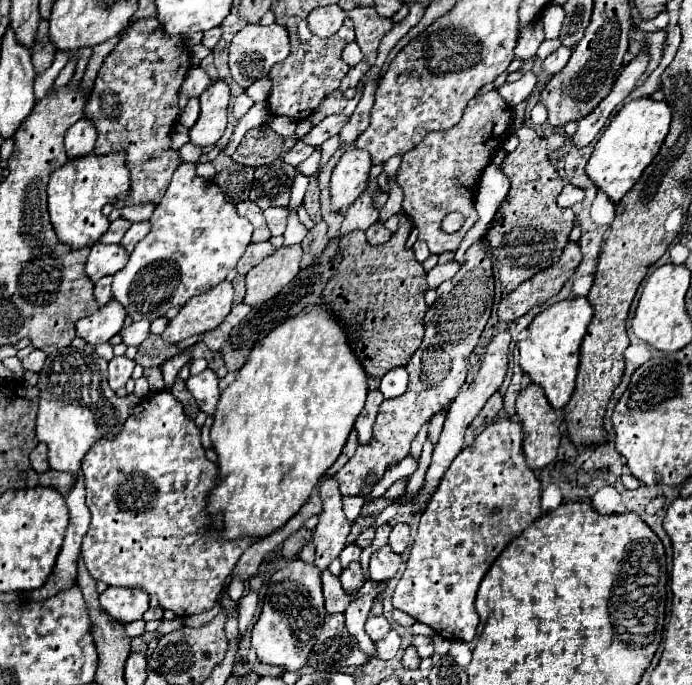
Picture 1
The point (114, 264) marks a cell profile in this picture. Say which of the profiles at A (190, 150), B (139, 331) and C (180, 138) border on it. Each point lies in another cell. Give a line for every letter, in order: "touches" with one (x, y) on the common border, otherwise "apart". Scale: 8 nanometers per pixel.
A: apart
B: apart
C: apart

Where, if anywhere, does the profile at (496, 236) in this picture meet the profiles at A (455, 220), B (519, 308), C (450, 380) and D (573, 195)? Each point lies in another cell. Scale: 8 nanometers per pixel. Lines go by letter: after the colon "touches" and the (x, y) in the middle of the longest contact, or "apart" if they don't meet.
A: apart
B: touches (538, 271)
C: touches (489, 253)
D: touches (557, 200)

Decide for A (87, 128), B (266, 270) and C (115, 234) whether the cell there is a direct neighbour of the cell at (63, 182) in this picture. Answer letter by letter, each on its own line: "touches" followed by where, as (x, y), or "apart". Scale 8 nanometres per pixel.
A: touches (81, 158)
B: apart
C: touches (104, 233)

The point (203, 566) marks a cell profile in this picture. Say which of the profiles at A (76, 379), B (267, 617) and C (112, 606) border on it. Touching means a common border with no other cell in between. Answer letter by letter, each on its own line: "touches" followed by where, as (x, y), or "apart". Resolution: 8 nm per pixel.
A: touches (113, 436)
B: apart
C: touches (130, 587)

